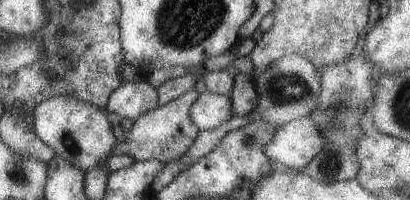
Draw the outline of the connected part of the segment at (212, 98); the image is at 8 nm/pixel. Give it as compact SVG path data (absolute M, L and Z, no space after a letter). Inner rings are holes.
M205 91L191 106L190 116L200 130L213 129L233 117L231 98Z

